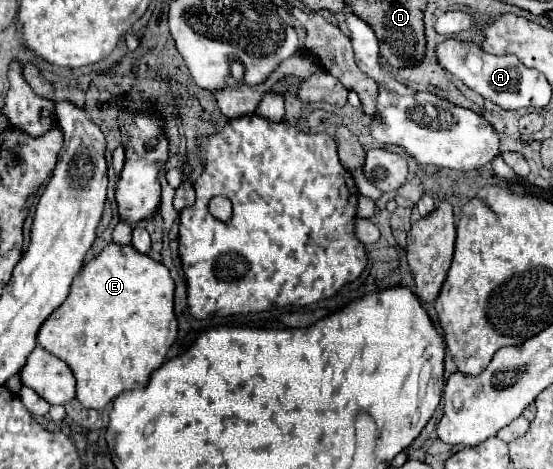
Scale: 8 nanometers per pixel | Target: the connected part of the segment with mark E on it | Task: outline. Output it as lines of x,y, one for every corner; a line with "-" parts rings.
110,243
98,257
82,267
66,301
40,327
38,343
44,349
36,347
28,355
28,361
20,371
20,379
50,405
66,405
76,397
84,407
104,409
120,393
144,387
150,381
152,371
164,363
176,337
178,321
174,315
174,281
170,271
148,255
134,251
132,245

